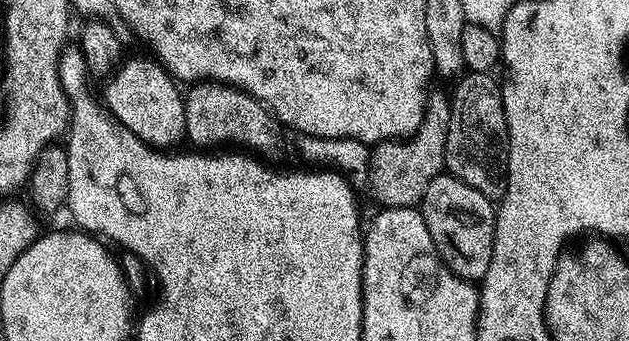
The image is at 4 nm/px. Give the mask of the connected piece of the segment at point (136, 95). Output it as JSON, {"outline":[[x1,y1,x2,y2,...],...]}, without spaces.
{"outline":[[157,59,127,61,106,80,110,81,105,85,104,108,140,141,154,147,176,146,173,144,185,137,185,98,182,90,177,90,178,82]]}

